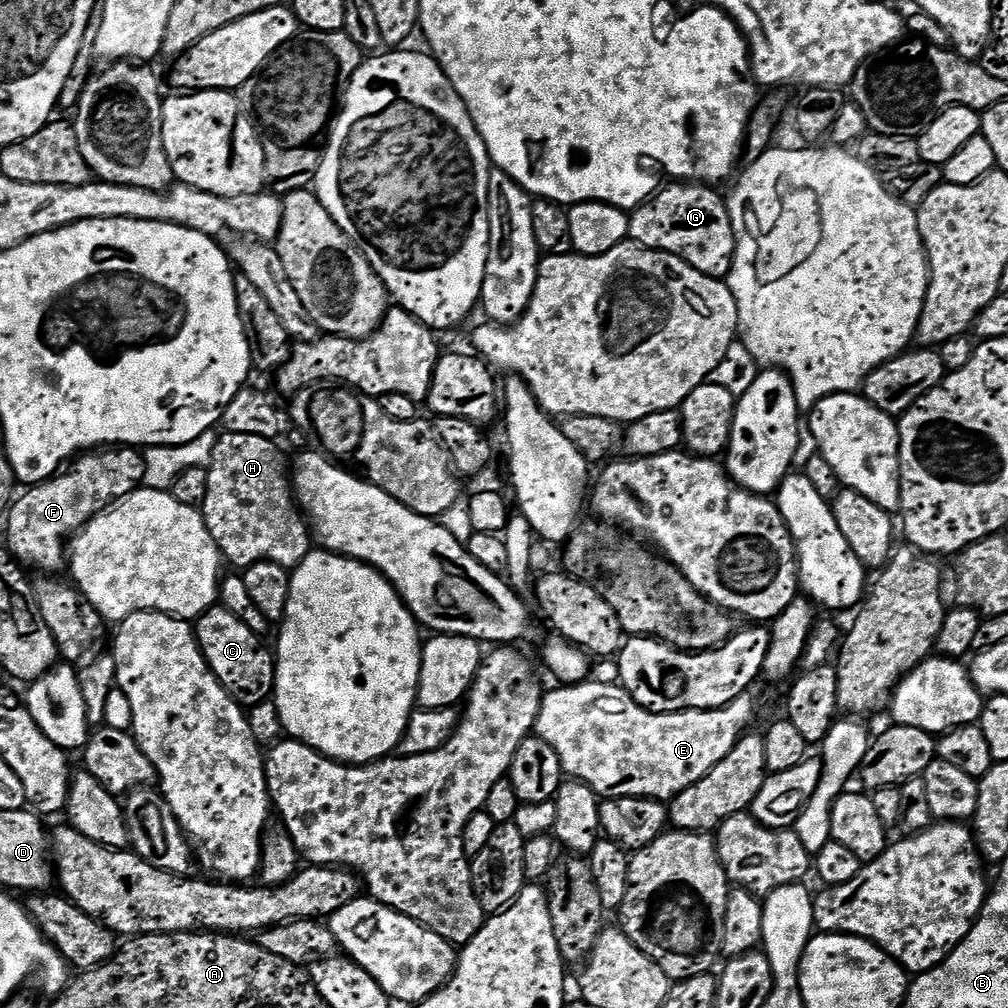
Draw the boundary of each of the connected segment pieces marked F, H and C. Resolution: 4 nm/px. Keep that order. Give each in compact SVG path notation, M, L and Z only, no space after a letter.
M105 446L85 451L52 479L31 485L13 499L6 513L6 547L21 565L33 564L41 568L41 573L56 574L63 564L65 567L66 545L70 538L75 537L99 512L112 507L143 482L144 458L135 447Z
M224 432L223 435L221 435L216 441L212 461L206 465L209 474L209 486L206 488L206 496L202 505L204 521L210 530L210 534L214 538L214 542L220 547L221 557L223 557L227 563L229 560L230 563L237 564L237 569L240 570L249 568L251 564L257 564L263 560L269 560L270 562L274 562L283 568L295 570L298 565L301 564L306 557L308 557L309 552L313 551L314 548L314 540L310 535L310 525L304 513L301 512L300 506L297 504L296 497L292 491L289 461L287 459L284 461L283 454L276 449L276 446L278 446L276 440L258 438L258 434L234 434L233 432Z
M213 606L196 617L194 631L210 670L237 704L251 706L273 695L276 687L273 649L269 645L267 648L265 641L256 636L246 622L234 618L234 614L222 606Z

